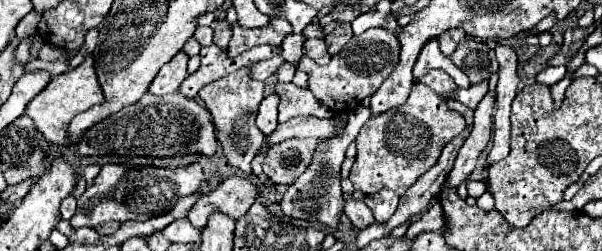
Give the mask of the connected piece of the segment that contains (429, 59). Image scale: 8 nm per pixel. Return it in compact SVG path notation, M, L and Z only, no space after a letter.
M430 40L426 44L426 48L422 48L422 52L420 52L418 60L416 60L416 66L414 66L414 82L418 82L430 70L444 70L456 82L456 86L460 86L460 88L468 88L470 86L468 76L460 68L456 68L450 58L446 58L440 52L438 40Z

